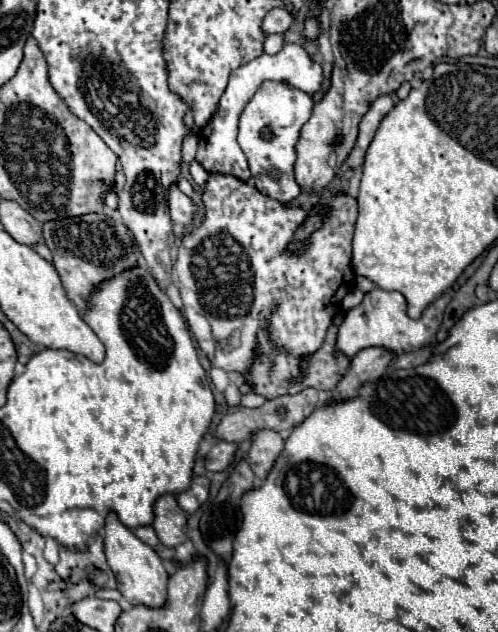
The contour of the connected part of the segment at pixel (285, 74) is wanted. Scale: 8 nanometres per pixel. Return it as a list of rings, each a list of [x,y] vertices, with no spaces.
[[[285,43],[285,47],[277,55],[261,55],[261,57],[253,59],[251,63],[233,71],[229,77],[229,85],[227,85],[225,93],[221,95],[217,113],[207,123],[203,133],[199,135],[201,141],[199,141],[197,161],[209,173],[231,173],[231,175],[239,177],[241,181],[249,181],[251,171],[247,165],[247,157],[243,157],[243,151],[239,149],[239,143],[237,143],[237,125],[239,125],[239,115],[243,113],[247,101],[253,97],[253,93],[259,89],[259,85],[267,79],[287,81],[289,85],[313,95],[321,87],[323,75],[321,75],[321,65],[315,63],[301,45],[293,45],[293,43]]]

